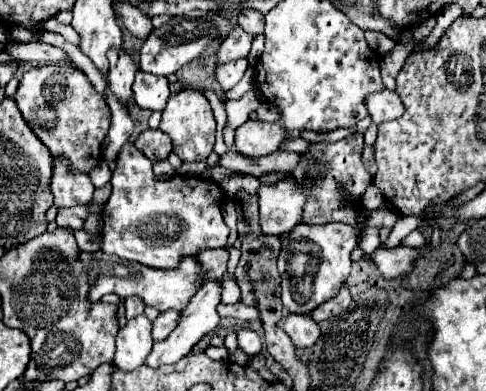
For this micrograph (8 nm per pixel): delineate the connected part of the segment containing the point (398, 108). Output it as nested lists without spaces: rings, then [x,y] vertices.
[[[386,90],[386,92],[376,92],[376,94],[368,96],[368,110],[370,110],[374,124],[382,124],[382,122],[400,118],[404,114],[406,106],[396,92]]]

